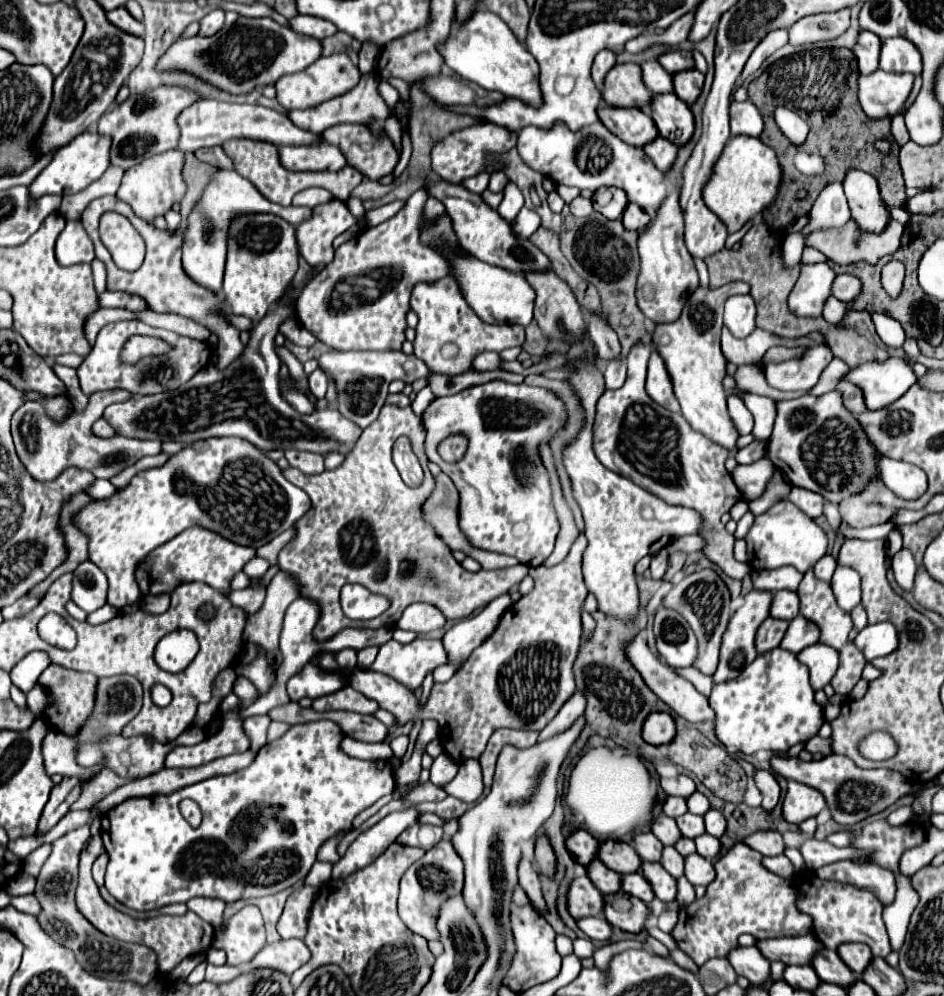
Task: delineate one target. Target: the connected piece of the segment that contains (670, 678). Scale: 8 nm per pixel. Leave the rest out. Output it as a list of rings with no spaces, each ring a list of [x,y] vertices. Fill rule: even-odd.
[[[639,632],[625,648],[623,648],[625,658],[631,662],[631,666],[641,674],[641,678],[647,682],[649,690],[655,692],[675,714],[679,714],[681,718],[685,718],[687,722],[705,722],[705,720],[713,720],[715,712],[709,706],[709,700],[705,696],[701,696],[693,684],[689,680],[685,680],[681,674],[677,674],[671,666],[667,666],[665,662],[659,660],[659,656],[655,652],[651,652],[651,648],[647,646],[643,634]]]

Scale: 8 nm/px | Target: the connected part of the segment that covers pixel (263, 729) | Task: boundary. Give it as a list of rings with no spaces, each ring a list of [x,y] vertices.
[[[253,716],[251,722],[247,722],[247,732],[251,738],[251,750],[259,750],[261,746],[267,744],[267,726],[269,726],[269,716]]]

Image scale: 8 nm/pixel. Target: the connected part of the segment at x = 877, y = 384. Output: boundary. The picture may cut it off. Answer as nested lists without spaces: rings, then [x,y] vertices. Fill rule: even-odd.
[[[891,356],[881,362],[859,364],[843,380],[849,380],[863,392],[869,410],[881,410],[901,398],[917,382],[917,376],[903,358]]]

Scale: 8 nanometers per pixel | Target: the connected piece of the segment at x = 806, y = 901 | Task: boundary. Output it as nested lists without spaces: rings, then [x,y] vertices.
[[[813,870],[797,872],[793,876],[793,884],[797,888],[797,910],[811,916],[813,934],[823,946],[835,950],[843,942],[863,942],[871,948],[873,956],[885,958],[891,952],[891,944],[887,942],[887,930],[881,918],[883,904],[875,894],[859,890],[851,884],[821,880]]]

